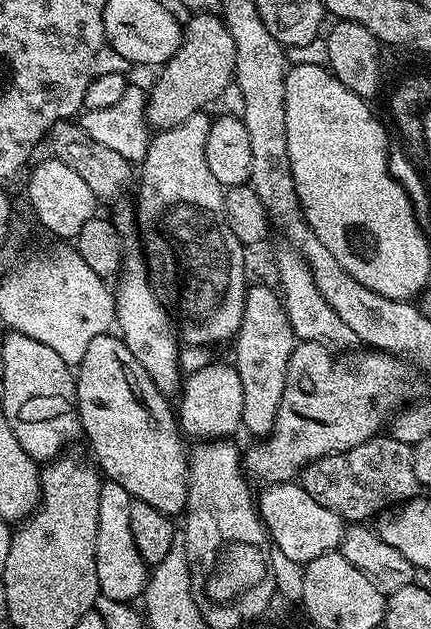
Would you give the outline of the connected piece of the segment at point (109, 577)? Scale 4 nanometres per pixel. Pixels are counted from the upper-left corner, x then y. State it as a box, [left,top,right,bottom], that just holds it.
[96,481,150,603]

